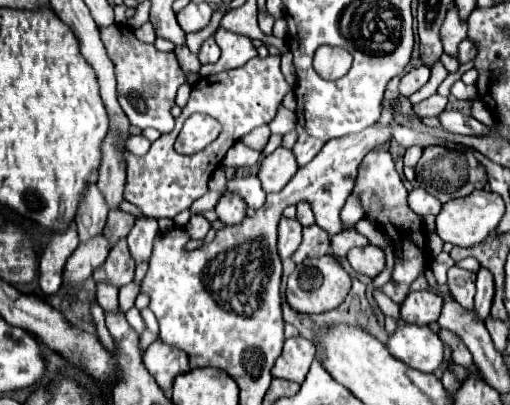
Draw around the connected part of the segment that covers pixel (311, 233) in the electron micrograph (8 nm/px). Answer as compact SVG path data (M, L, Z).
M312 224L302 230L302 244L294 252L292 260L300 264L304 258L320 258L328 254L328 248L330 248L330 236L318 224Z

